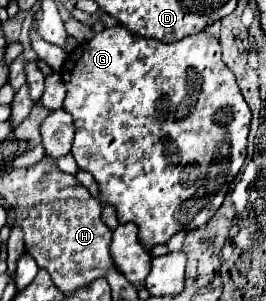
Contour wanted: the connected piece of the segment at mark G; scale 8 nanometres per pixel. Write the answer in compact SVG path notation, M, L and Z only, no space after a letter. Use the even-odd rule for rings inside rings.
M118 24L114 28L102 30L92 40L84 42L84 44L78 44L68 54L68 58L66 58L66 62L64 62L62 70L60 70L60 76L62 76L62 82L66 86L64 110L72 114L74 126L76 126L76 136L74 136L74 144L72 144L72 156L74 156L76 164L82 170L86 170L86 172L90 172L94 176L94 180L100 186L102 200L116 208L118 222L120 224L134 222L138 226L138 240L140 240L140 244L144 244L146 248L154 248L156 244L166 244L172 234L176 234L180 230L194 230L198 226L204 226L212 218L212 214L220 208L220 204L222 204L222 200L224 200L232 180L236 178L236 174L240 172L240 168L244 164L244 158L246 158L246 138L248 138L248 128L250 128L250 108L248 108L244 96L240 94L240 88L236 84L234 74L224 64L220 44L218 44L218 40L212 34L200 32L200 34L192 34L192 36L186 36L186 38L178 40L178 44L176 42L162 44L158 40L140 38L140 36L128 32L124 26ZM224 150L228 150L226 156L220 154ZM210 170L214 170L214 174L216 174L214 182L218 182L220 186L206 190L206 186L212 186L212 184L206 184L206 176L208 176ZM200 190L206 190L206 194L198 196Z

